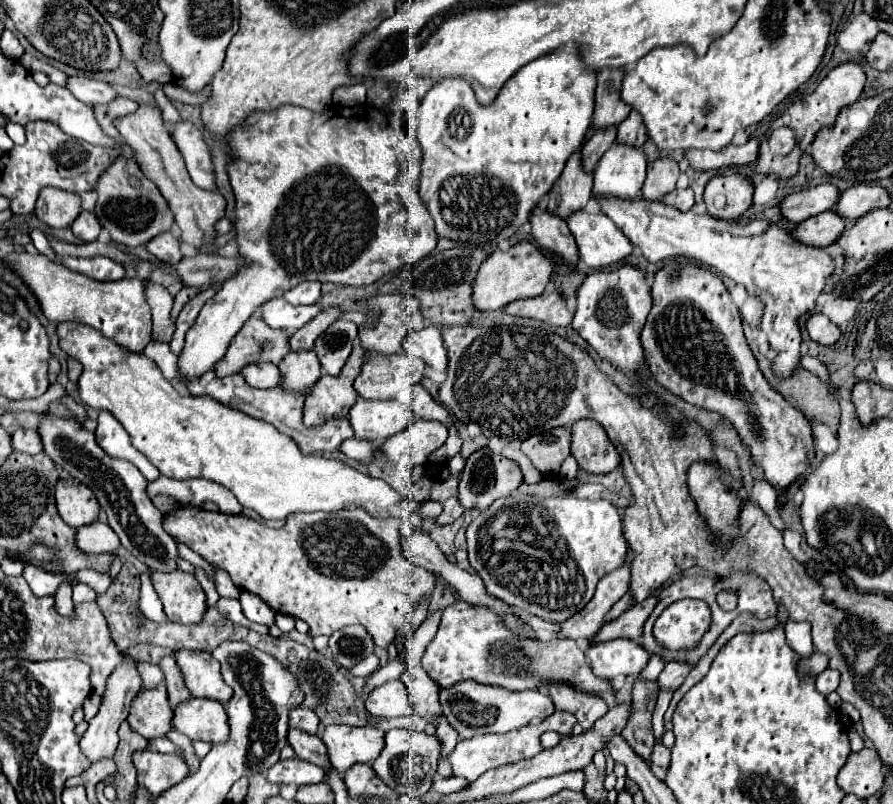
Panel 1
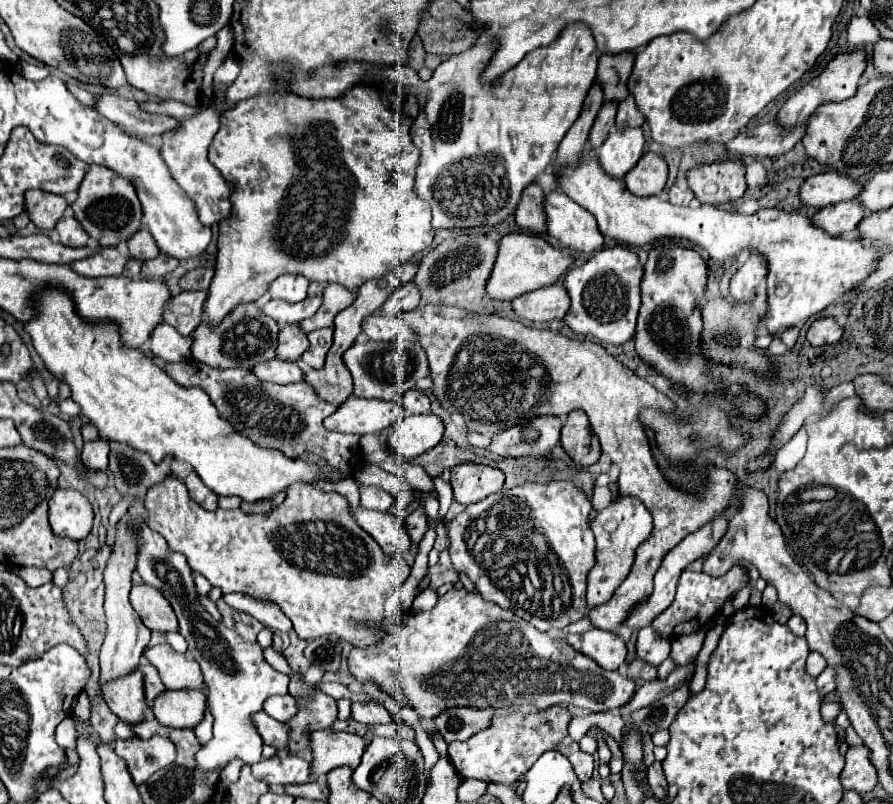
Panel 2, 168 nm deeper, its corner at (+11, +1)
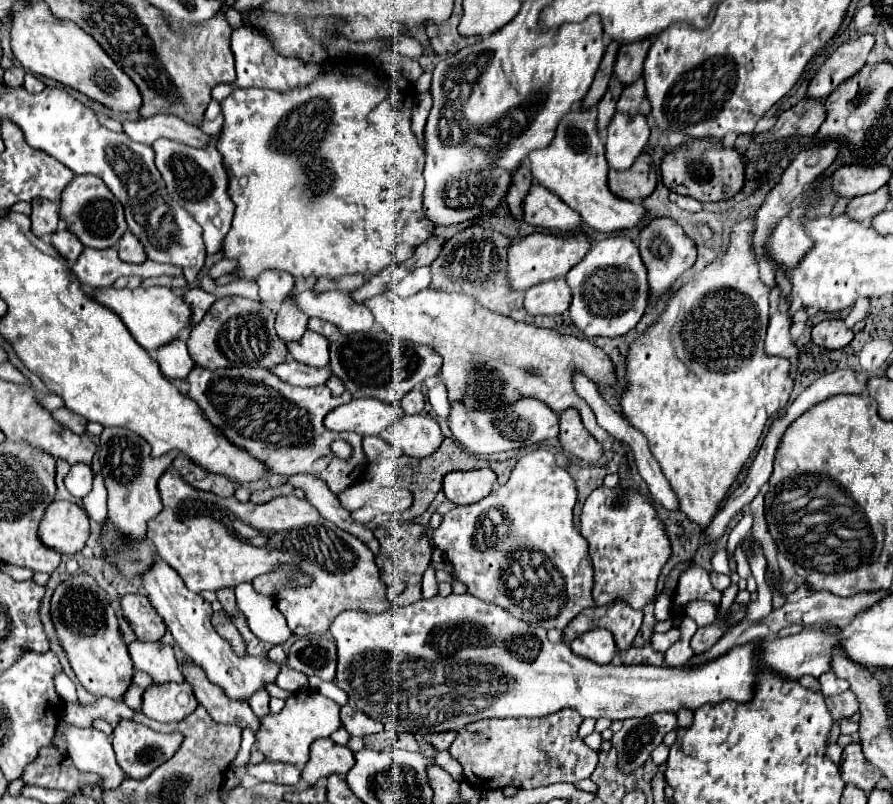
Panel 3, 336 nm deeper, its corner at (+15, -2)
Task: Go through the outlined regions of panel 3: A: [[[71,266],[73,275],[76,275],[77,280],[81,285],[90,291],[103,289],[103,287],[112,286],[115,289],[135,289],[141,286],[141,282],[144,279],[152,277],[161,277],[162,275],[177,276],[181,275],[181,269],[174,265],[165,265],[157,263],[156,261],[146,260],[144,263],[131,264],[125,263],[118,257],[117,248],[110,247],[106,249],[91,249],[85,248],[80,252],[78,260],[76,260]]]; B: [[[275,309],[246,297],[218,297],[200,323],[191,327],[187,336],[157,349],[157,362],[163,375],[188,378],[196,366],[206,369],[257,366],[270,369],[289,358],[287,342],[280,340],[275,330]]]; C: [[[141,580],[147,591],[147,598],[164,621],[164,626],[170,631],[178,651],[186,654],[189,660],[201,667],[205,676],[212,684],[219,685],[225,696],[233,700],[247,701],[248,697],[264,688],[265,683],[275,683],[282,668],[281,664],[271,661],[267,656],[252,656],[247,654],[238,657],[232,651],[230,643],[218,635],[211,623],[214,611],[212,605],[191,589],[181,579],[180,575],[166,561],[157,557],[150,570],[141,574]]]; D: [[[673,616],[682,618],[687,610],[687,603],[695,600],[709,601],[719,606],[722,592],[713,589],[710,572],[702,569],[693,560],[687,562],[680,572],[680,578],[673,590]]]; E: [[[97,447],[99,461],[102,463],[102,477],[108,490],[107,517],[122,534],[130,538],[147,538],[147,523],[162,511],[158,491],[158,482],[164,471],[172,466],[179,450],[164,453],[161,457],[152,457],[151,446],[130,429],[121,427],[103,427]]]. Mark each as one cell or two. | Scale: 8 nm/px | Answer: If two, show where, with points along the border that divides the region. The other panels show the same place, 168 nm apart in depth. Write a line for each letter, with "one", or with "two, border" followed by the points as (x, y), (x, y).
A: two, border (142, 279), (139, 276), (122, 275), (112, 285)
B: two, border (185, 339), (188, 354), (197, 365)
C: one
D: one
E: one

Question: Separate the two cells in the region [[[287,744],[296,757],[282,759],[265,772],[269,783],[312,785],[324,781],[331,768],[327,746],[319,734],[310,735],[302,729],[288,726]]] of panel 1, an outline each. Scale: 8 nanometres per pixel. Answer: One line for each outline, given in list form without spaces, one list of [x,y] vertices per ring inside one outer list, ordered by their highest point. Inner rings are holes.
[[[288,726],[287,744],[292,747],[298,759],[320,765],[326,771],[331,768],[327,746],[319,734],[310,735],[302,729]]]
[[[292,757],[278,761],[265,774],[269,783],[293,783],[299,787],[324,781],[327,771],[320,765]]]

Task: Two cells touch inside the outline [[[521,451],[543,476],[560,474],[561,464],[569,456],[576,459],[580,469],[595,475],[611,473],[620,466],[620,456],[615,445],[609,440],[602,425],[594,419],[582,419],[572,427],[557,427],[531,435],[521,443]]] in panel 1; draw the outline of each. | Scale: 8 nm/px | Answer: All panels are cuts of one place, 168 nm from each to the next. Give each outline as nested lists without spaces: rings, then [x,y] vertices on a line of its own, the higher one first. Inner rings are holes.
[[[582,419],[572,425],[570,456],[576,459],[580,469],[595,475],[611,473],[620,466],[620,456],[615,445],[609,440],[602,425],[594,419]]]
[[[557,427],[527,437],[521,443],[521,451],[543,474],[560,474],[565,458],[570,456],[572,427]]]

